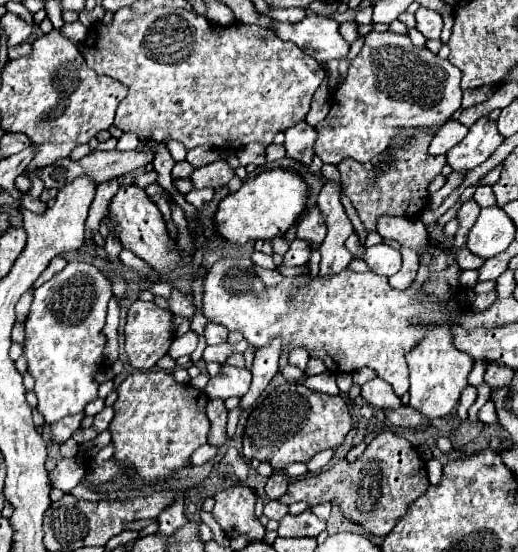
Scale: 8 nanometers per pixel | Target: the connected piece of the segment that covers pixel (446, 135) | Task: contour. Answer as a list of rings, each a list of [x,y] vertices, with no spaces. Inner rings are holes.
[[[447,120],[443,124],[443,128],[439,128],[439,132],[435,134],[435,138],[433,138],[431,146],[429,146],[429,152],[431,154],[445,154],[449,148],[459,144],[467,136],[467,132],[469,132],[469,128],[463,126],[461,122]]]

